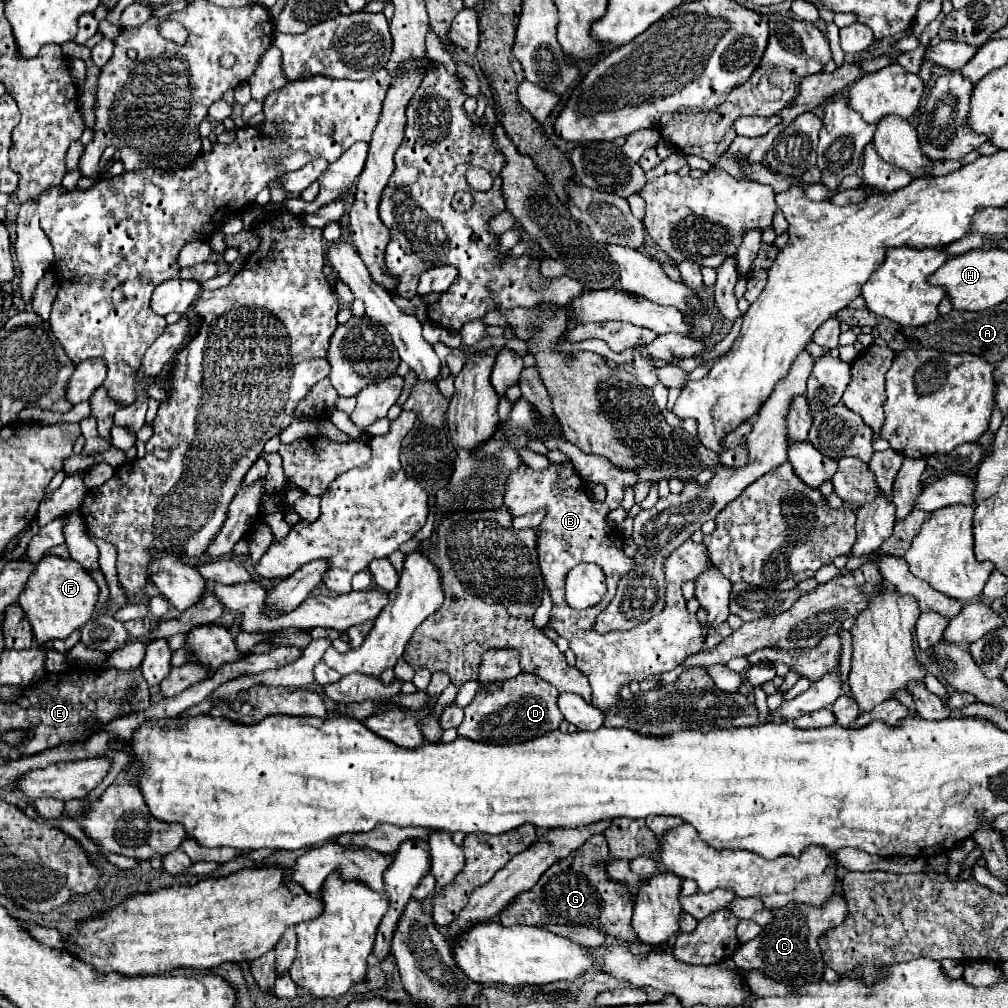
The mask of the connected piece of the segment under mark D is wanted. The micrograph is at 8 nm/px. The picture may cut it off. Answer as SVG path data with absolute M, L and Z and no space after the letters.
M520 673L514 679L506 679L502 683L490 683L482 691L476 693L474 701L464 709L464 721L458 727L458 735L490 743L490 745L514 745L530 739L538 739L564 721L562 713L556 705L558 691L554 685L538 679L538 675Z

